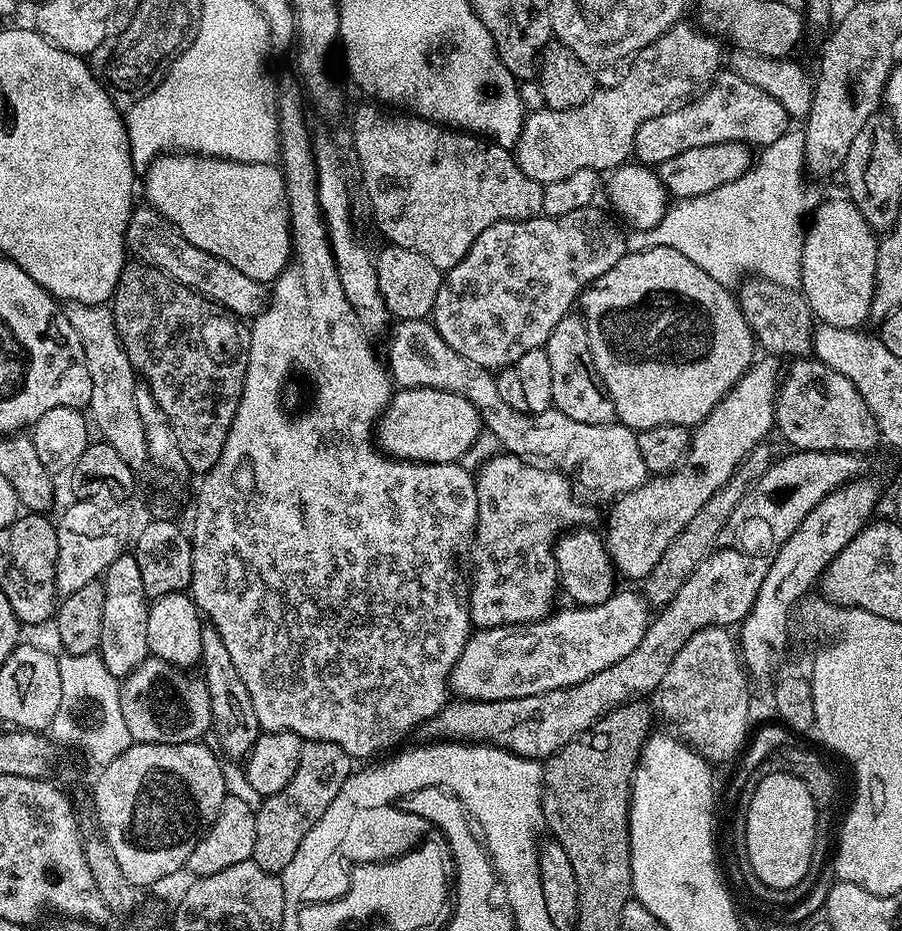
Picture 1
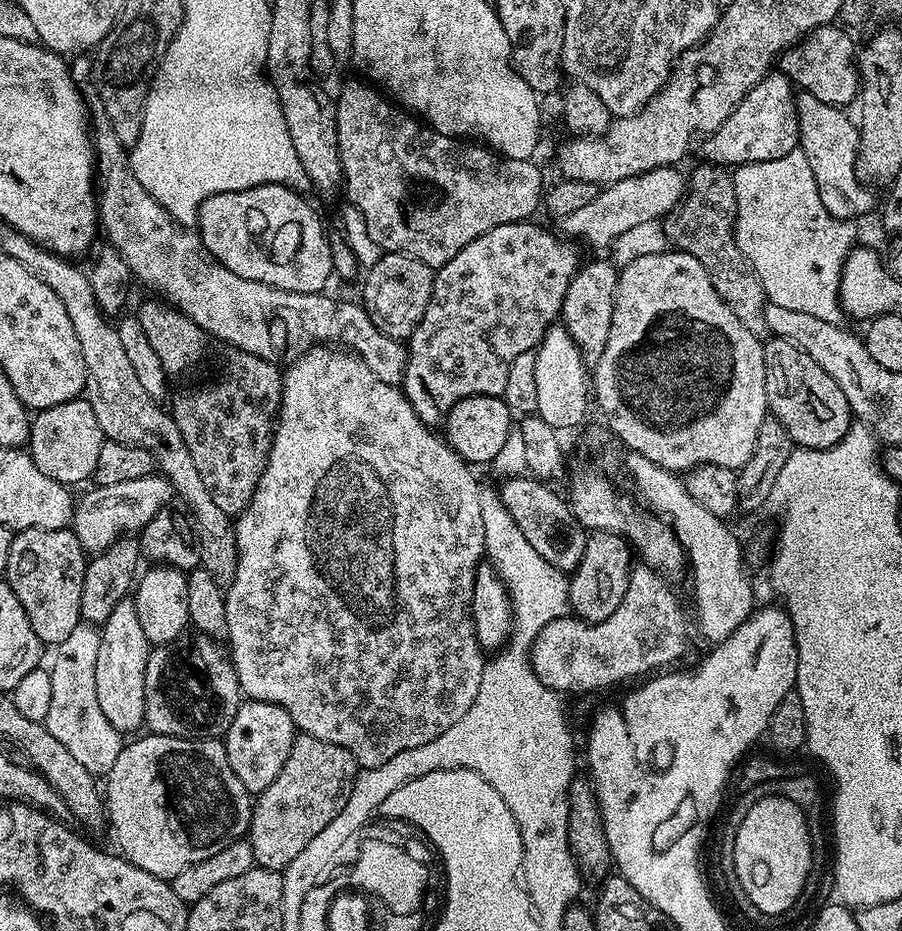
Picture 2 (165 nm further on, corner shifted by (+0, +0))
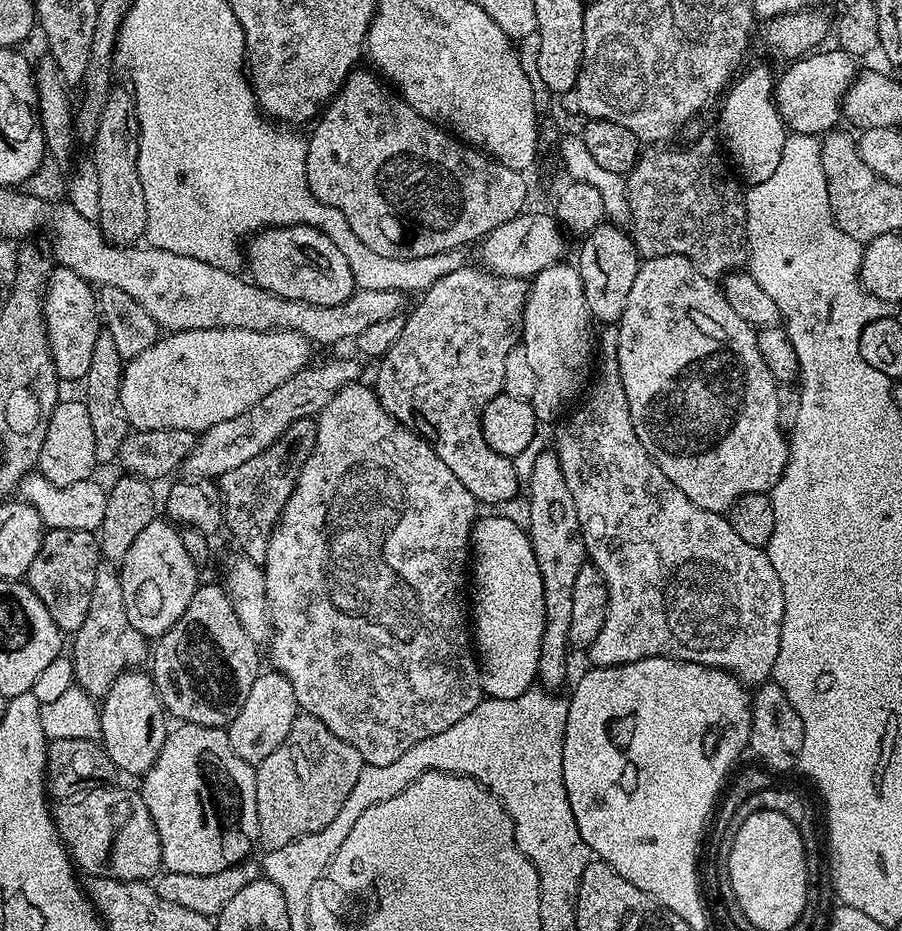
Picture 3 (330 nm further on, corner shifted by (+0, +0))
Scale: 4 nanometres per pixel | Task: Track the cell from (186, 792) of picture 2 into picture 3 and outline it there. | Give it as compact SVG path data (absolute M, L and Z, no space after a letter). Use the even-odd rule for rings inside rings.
M177 723L162 746L162 754L139 781L140 797L154 818L162 846L162 865L174 874L218 874L218 870L235 868L252 852L252 844L259 841L258 794L256 770L230 746L230 738L223 728Z

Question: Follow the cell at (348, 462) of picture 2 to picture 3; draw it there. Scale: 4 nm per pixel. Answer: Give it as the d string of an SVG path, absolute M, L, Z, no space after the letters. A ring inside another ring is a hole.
M364 382L348 384L342 390L338 390L338 394L334 394L334 398L330 398L330 402L315 417L316 421L316 437L314 438L314 446L312 453L306 458L306 462L302 466L302 470L296 479L296 489L290 494L290 498L286 502L284 512L280 515L280 520L272 529L272 537L268 543L266 550L266 558L262 562L264 570L264 582L266 584L266 598L268 599L268 613L272 615L272 634L266 644L266 660L268 660L273 669L281 672L286 678L286 682L290 682L290 686L294 688L294 698L296 699L296 707L303 715L318 718L318 722L322 722L322 726L330 729L335 736L342 738L342 742L350 742L350 746L354 746L354 750L358 750L358 754L362 754L365 764L373 764L374 766L386 766L389 762L394 762L402 754L406 754L406 750L410 750L410 746L415 746L417 742L422 742L422 738L434 738L434 734L442 734L442 730L450 730L450 726L454 726L454 722L466 718L466 714L470 714L470 710L474 710L474 706L478 706L482 699L480 690L480 665L477 657L474 655L474 644L470 639L470 541L472 538L472 525L477 519L478 501L470 494L470 490L466 490L466 486L462 486L462 482L458 482L458 478L446 466L446 462L442 462L442 458L438 458L438 454L434 454L432 449L425 440L417 436L416 433L404 424L398 421L382 406L382 402L376 397L375 387L364 385Z

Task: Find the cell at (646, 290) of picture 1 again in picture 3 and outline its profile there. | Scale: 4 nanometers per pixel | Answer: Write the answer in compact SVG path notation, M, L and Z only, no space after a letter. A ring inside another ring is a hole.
M659 256L644 260L638 270L638 278L634 278L634 287L626 298L626 310L622 310L622 318L618 321L620 334L615 335L616 355L614 357L620 374L620 381L626 390L626 402L630 406L630 418L634 422L634 432L638 434L638 442L646 446L646 454L702 510L710 510L721 514L728 509L738 498L755 492L771 493L772 488L780 481L784 468L788 465L788 445L785 429L778 422L778 381L762 362L762 354L758 351L757 329L751 328L738 313L726 302L723 291L713 281L708 280L700 271L681 256Z

